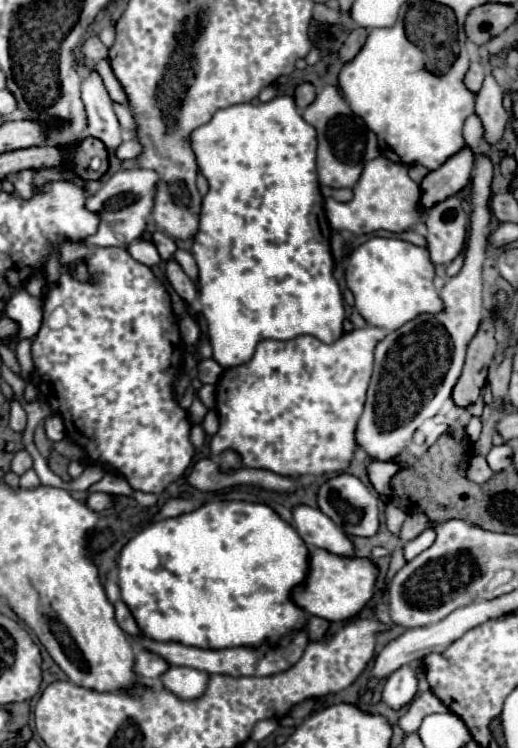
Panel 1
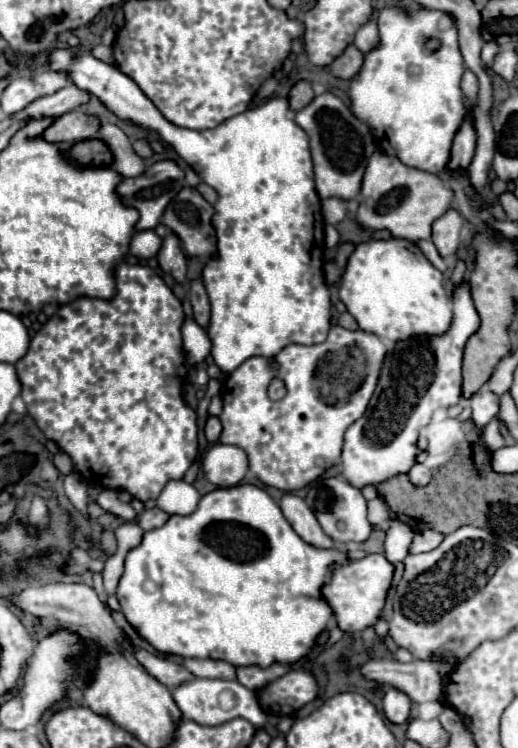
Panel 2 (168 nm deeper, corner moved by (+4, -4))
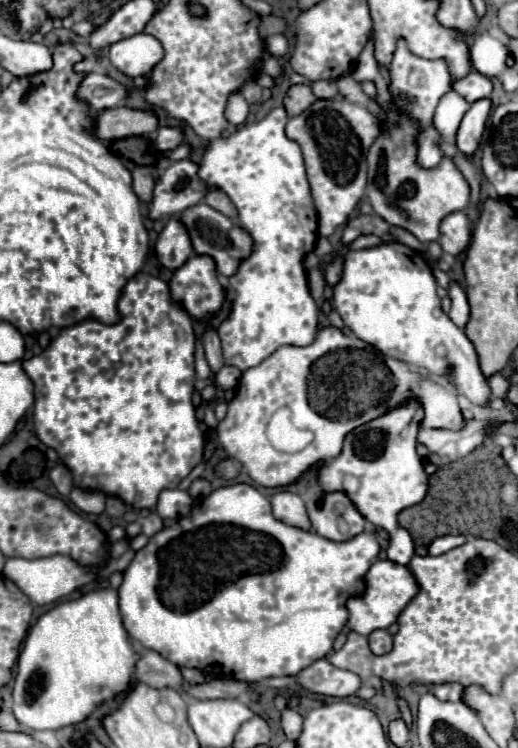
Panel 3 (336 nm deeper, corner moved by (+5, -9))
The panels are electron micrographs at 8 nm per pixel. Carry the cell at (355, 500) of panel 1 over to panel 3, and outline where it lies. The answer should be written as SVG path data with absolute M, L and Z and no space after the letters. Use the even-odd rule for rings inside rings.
M316 490L306 500L312 530L332 542L346 542L362 534L366 518L344 492Z

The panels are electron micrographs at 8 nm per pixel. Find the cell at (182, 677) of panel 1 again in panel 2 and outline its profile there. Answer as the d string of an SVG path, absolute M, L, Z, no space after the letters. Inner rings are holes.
M193 679L189 683L183 683L179 687L173 689L173 699L179 705L179 709L183 711L183 717L187 721L195 721L199 725L207 725L207 727L215 727L215 725L223 725L231 719L243 717L247 721L251 721L257 729L263 729L263 725L267 723L267 717L263 713L263 709L259 707L257 701L257 693L239 685L239 681L221 681L221 679Z

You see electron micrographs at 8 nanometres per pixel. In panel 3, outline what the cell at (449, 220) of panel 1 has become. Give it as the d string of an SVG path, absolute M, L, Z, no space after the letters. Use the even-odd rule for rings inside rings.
M464 212L448 214L440 224L440 238L438 238L442 250L450 256L458 256L462 250L466 250L470 242L470 222Z

